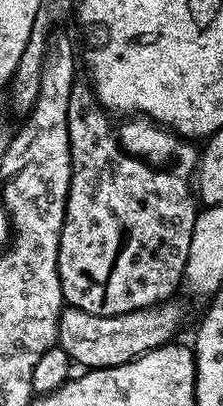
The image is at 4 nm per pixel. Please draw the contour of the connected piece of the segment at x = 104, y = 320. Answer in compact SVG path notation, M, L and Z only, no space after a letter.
M178 300L162 301L159 305L151 305L147 309L135 309L132 313L121 315L93 315L88 309L64 308L59 314L58 348L66 351L76 366L88 369L108 369L129 363L149 351L162 345L172 344L176 340L175 332L183 325L183 309Z

